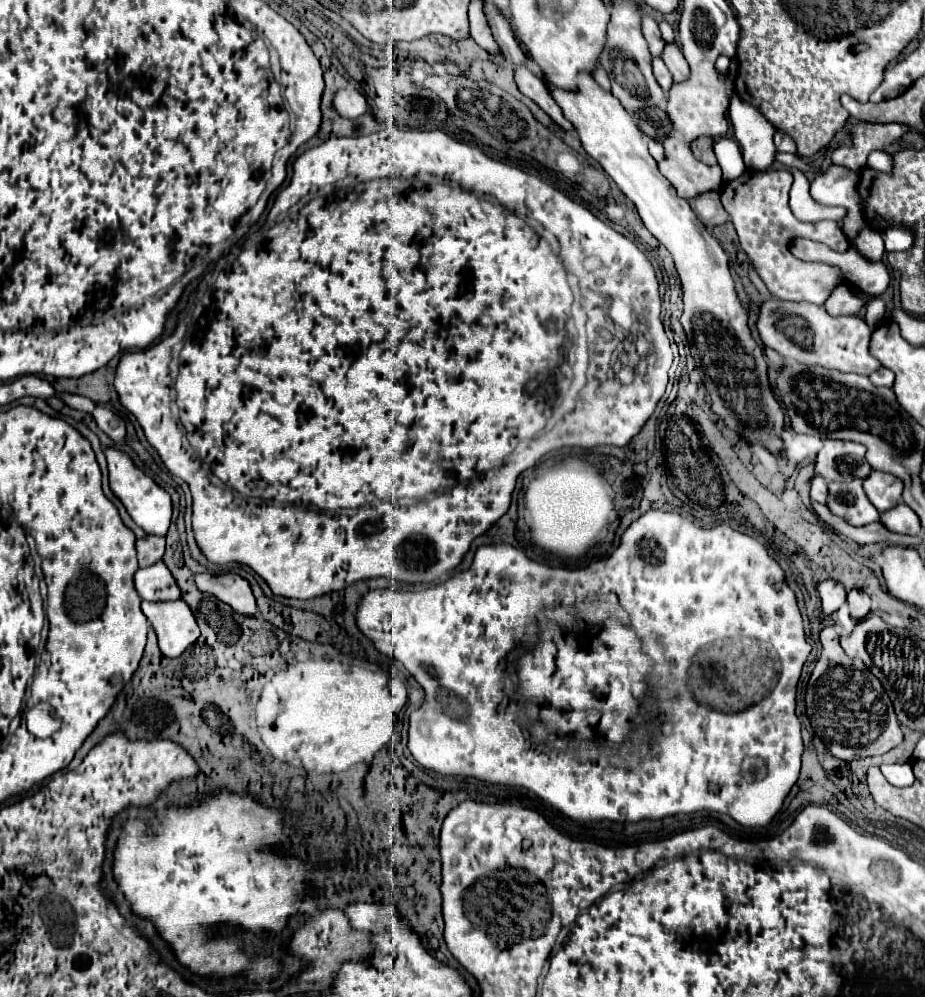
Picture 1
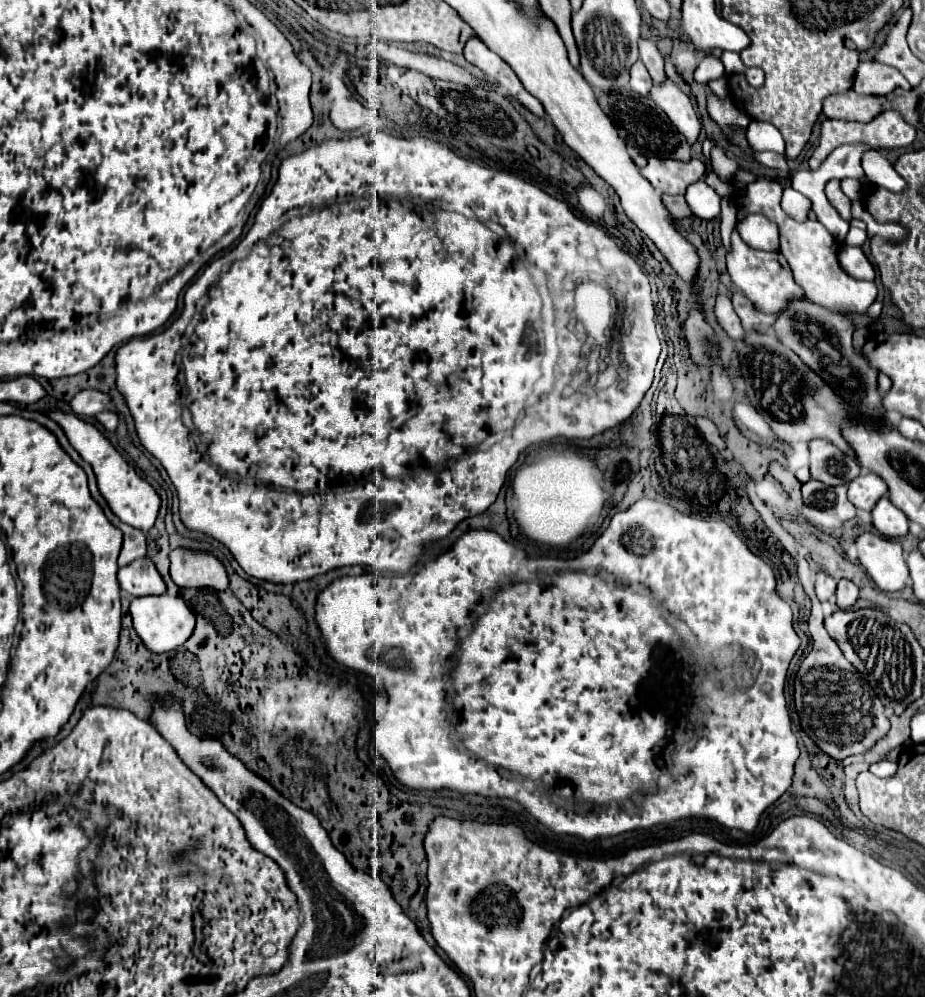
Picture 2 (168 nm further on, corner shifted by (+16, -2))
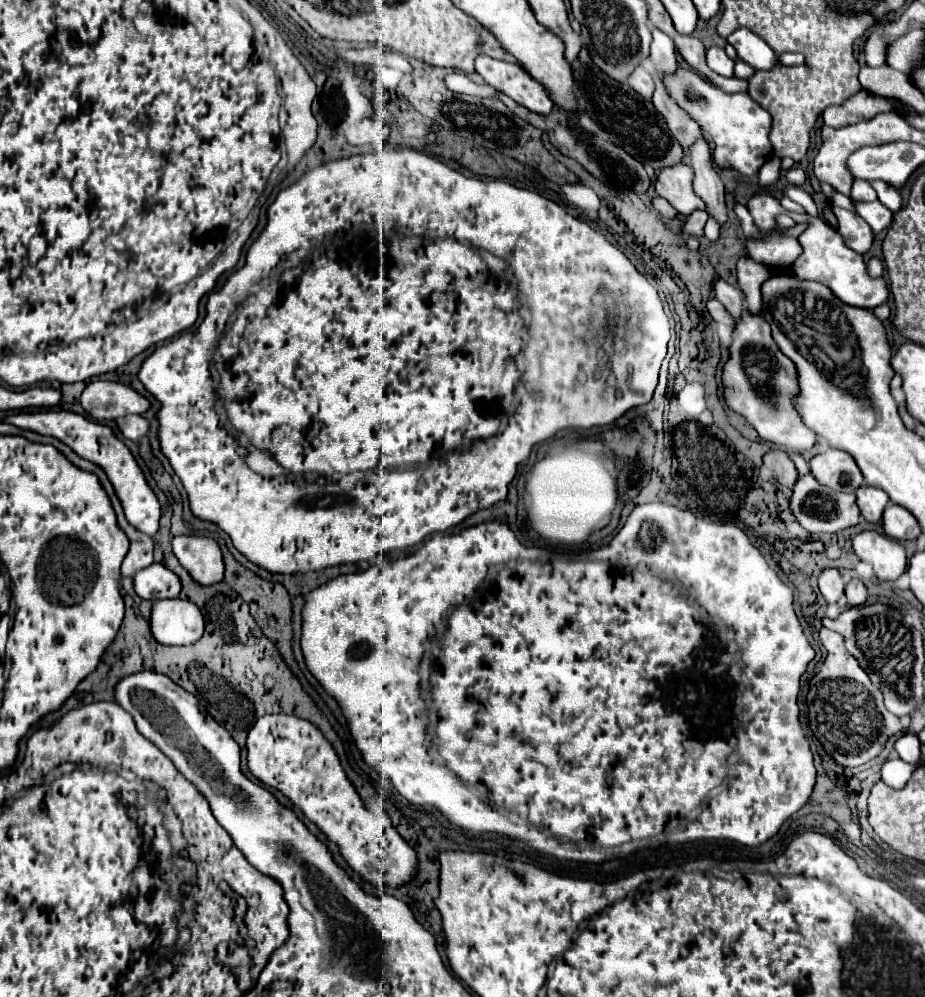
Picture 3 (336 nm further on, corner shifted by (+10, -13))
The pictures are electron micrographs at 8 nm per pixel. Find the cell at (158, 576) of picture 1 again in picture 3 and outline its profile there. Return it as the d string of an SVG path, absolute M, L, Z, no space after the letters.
M150 564L134 576L134 590L144 600L176 598L180 594L180 580L162 564Z

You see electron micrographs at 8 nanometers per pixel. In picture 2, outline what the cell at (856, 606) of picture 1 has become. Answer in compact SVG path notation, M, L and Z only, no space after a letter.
M842 579L838 583L838 589L836 589L836 603L840 609L848 609L854 605L854 601L858 599L858 585L848 581L848 579Z

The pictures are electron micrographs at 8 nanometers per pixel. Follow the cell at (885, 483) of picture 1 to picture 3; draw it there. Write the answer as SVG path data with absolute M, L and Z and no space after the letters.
M864 484L864 486L858 488L856 496L858 496L858 508L860 508L862 516L864 516L868 522L878 524L878 522L882 520L884 508L886 508L886 504L888 504L888 500L890 500L890 498L886 496L886 492L882 492L880 488L866 486L866 484Z

